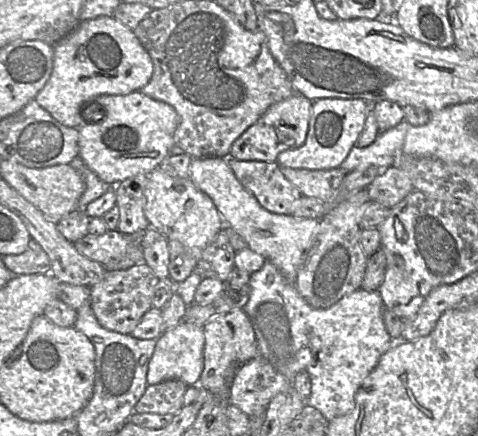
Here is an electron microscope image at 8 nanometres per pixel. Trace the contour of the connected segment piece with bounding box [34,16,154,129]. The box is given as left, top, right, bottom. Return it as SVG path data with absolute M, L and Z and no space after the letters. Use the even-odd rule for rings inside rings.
M102 16L80 22L72 32L53 45L53 51L54 59L51 76L34 101L60 124L69 128L77 129L85 124L81 110L87 102L102 95L122 96L140 91L149 83L153 75L152 59L134 31L124 26L113 16Z

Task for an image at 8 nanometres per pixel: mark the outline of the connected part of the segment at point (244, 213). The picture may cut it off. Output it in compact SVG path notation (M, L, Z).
M230 158L192 159L190 180L212 199L226 226L236 231L247 247L275 265L289 284L295 284L302 258L313 240L320 219L295 218L265 210L237 180L228 164Z

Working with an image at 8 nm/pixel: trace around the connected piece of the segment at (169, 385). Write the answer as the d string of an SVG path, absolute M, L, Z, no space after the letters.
M178 379L168 380L157 385L148 385L136 404L134 413L176 415L184 406L184 395L188 387Z

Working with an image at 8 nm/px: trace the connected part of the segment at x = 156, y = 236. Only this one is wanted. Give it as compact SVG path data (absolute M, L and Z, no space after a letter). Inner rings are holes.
M153 228L145 230L140 240L144 263L158 279L169 277L169 249L166 237Z

